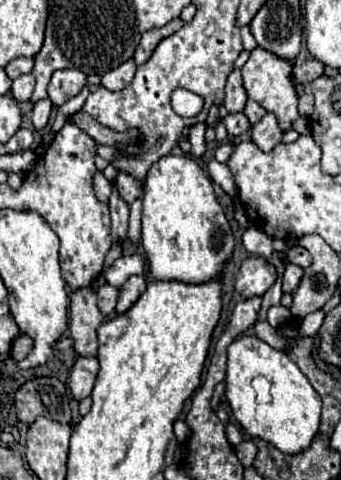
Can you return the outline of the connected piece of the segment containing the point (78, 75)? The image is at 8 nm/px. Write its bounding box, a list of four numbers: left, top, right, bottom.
[49,69,87,107]

